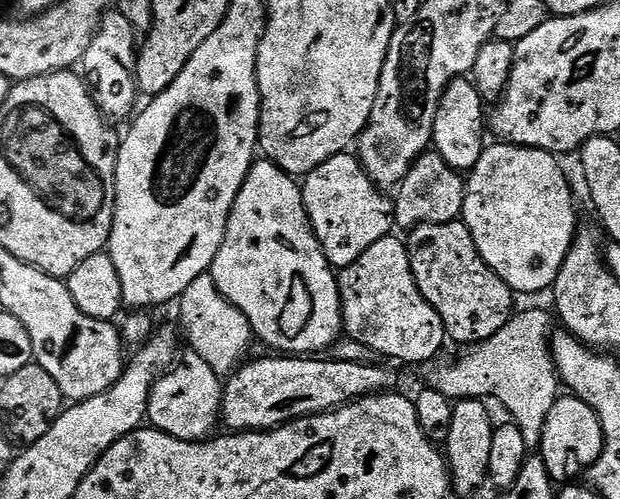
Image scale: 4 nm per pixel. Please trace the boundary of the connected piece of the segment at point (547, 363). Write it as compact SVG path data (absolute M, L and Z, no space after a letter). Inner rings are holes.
M530 308L527 312L515 311L496 335L463 351L466 353L459 360L444 365L432 380L432 387L452 402L463 399L462 388L471 388L474 391L471 393L478 398L491 396L499 400L514 415L512 424L523 432L524 442L530 450L539 447L545 420L560 397L560 377L550 352L556 320L547 312L538 308Z

